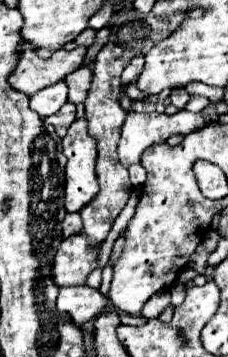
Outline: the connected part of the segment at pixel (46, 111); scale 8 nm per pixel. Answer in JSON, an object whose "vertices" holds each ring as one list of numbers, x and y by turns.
{"vertices":[[59,81,57,85,51,85,47,89,41,89,31,97,31,109,37,111,41,117,49,117,57,113,67,103,67,85,65,81]]}

